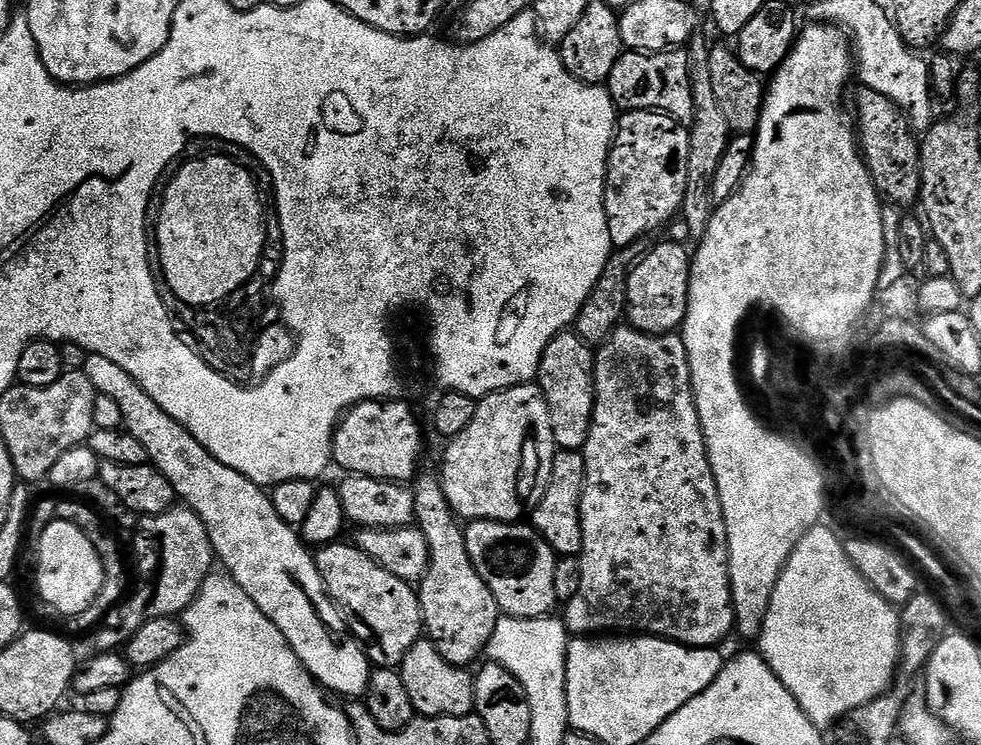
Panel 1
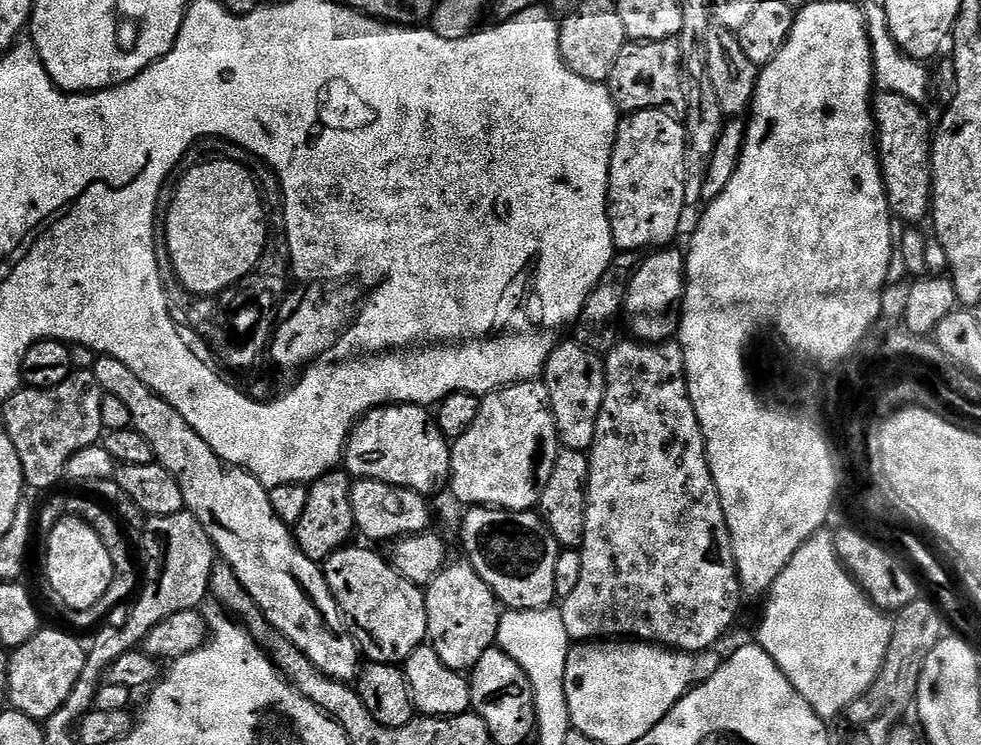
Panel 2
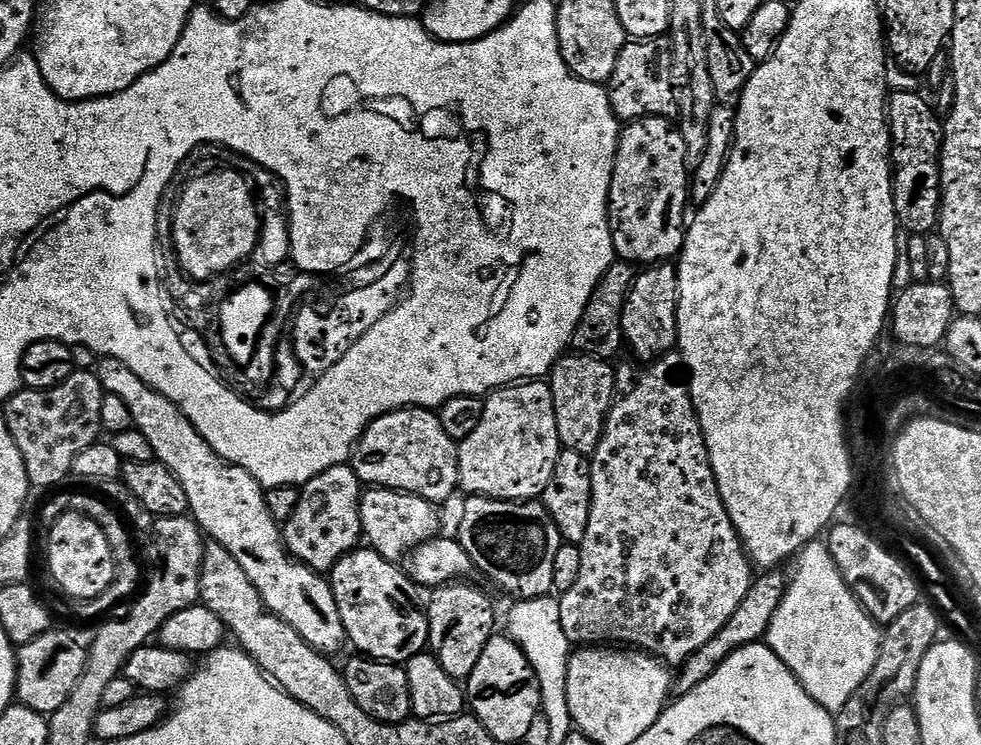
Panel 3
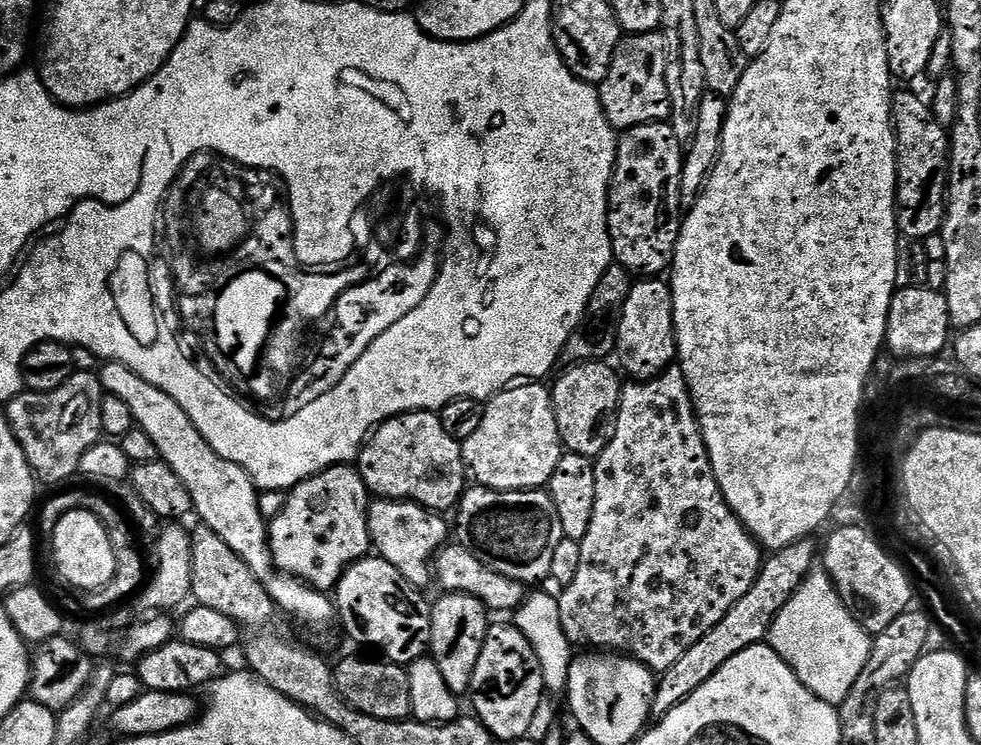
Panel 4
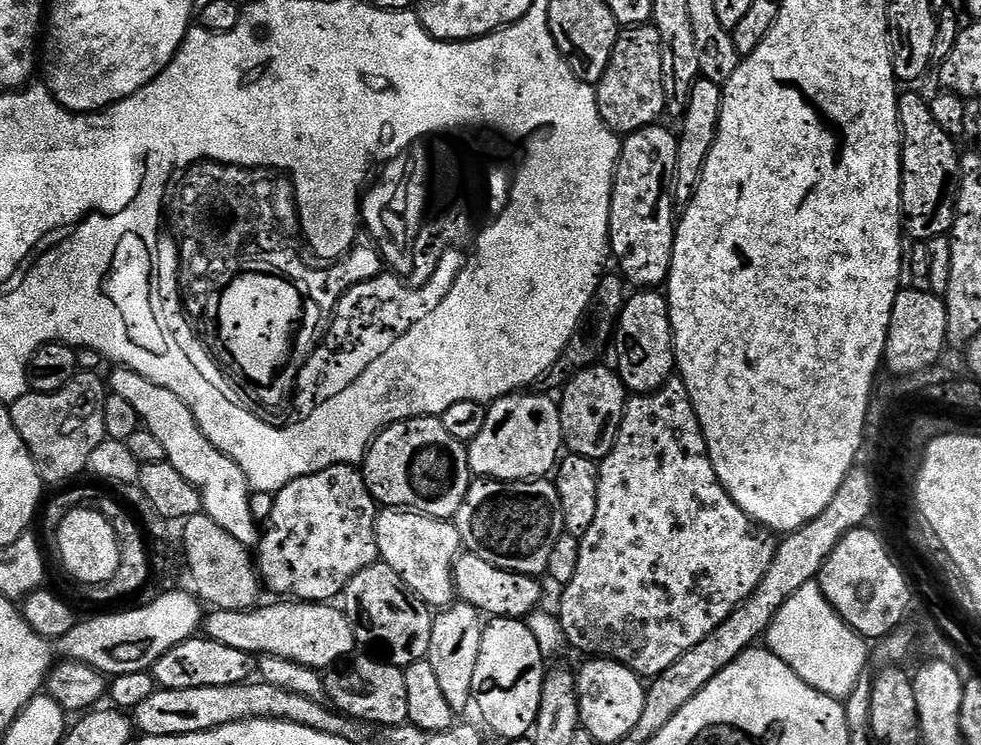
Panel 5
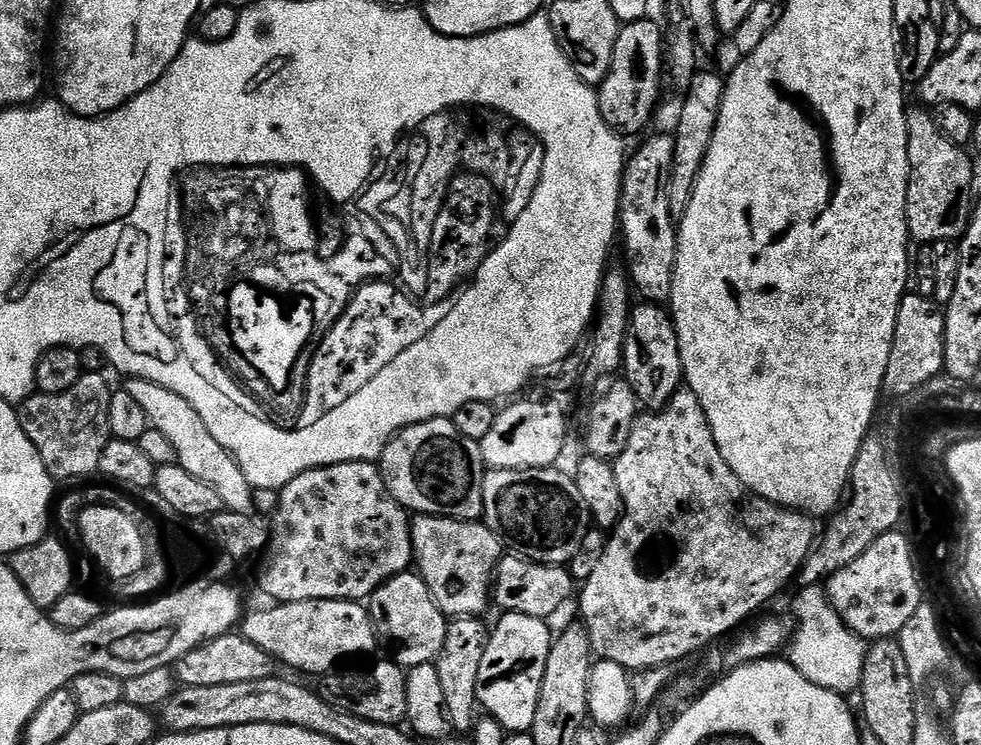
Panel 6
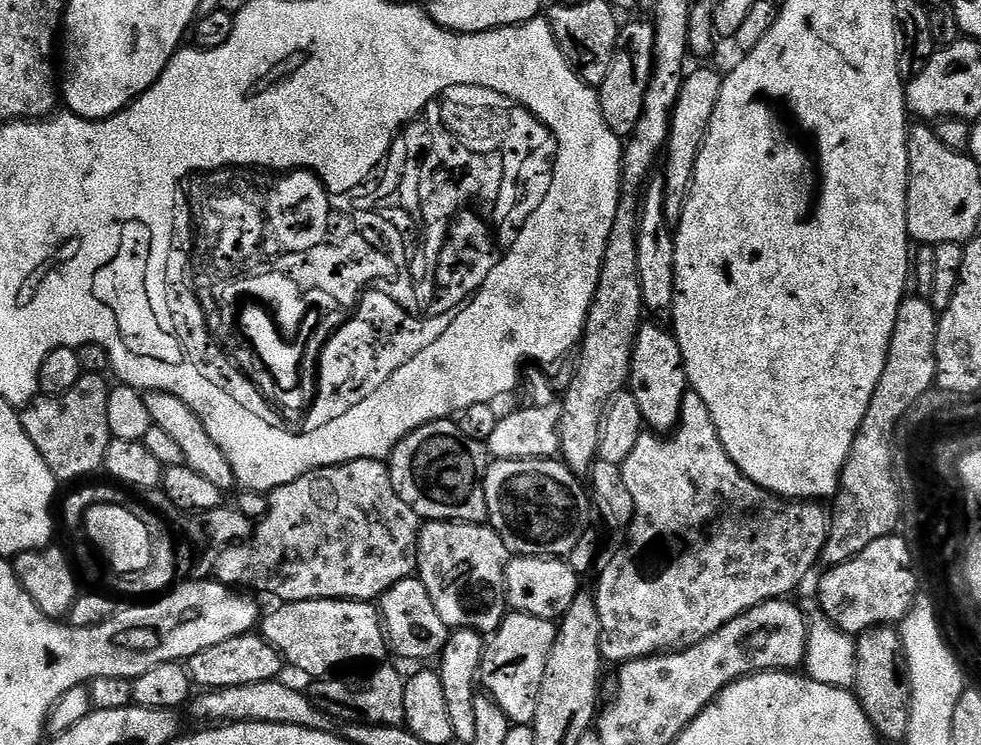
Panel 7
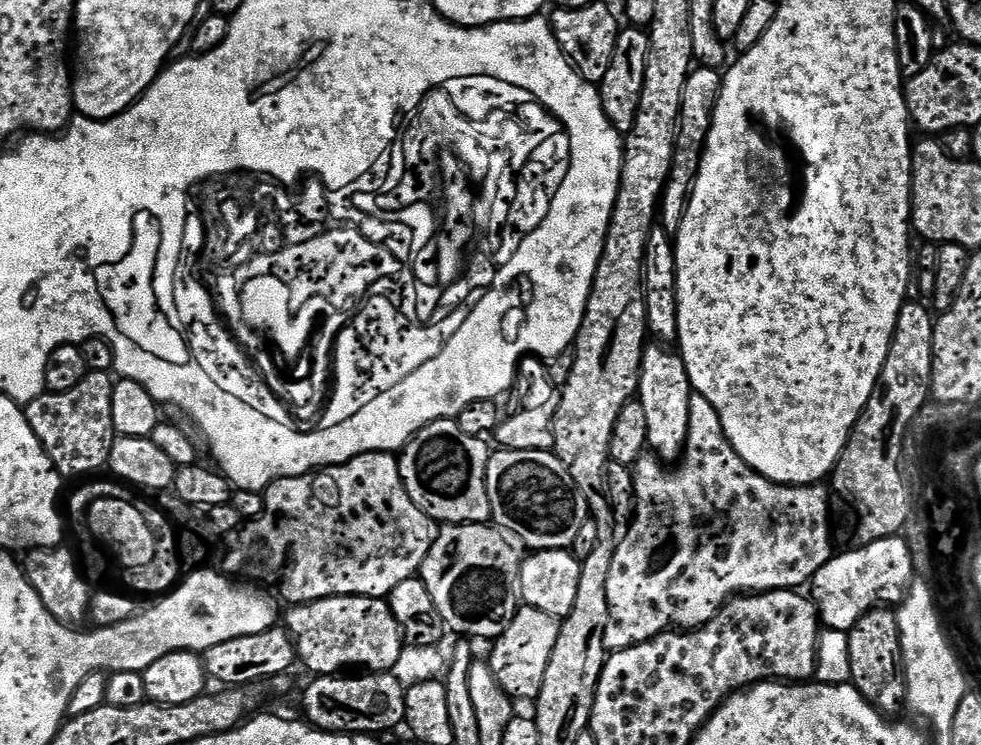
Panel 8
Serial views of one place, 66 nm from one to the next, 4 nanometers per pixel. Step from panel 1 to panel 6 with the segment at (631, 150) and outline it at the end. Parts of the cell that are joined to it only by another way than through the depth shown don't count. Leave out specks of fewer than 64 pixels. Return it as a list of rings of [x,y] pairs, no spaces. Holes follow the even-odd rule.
[[[671,135],[652,136],[640,144],[636,153],[627,157],[624,166],[624,179],[620,181],[620,214],[618,236],[624,239],[624,256],[628,259],[626,271],[629,281],[637,293],[641,292],[645,301],[663,305],[672,299],[672,283],[676,269],[677,221],[672,220],[671,176],[674,166],[675,142]]]

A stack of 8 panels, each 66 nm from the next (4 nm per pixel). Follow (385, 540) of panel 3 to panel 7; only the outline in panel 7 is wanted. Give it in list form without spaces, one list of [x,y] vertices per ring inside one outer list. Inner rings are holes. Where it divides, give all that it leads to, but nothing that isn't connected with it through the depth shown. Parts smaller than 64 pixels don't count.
[[[432,522],[423,529],[422,540],[427,548],[426,555],[418,568],[418,578],[426,586],[434,602],[434,610],[438,610],[442,622],[446,622],[449,629],[472,628],[481,634],[491,634],[499,628],[504,617],[509,615],[508,564],[510,554],[503,539],[505,540],[505,537],[487,523]]]

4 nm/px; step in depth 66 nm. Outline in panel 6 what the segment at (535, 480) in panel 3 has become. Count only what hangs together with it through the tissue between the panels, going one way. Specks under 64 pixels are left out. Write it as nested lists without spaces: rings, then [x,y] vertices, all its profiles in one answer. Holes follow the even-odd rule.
[[[517,399],[515,402],[517,404],[512,404],[509,408],[500,408],[496,413],[496,421],[494,422],[494,427],[490,429],[490,434],[486,434],[484,440],[479,441],[478,444],[478,456],[488,463],[487,467],[489,469],[493,468],[505,468],[506,470],[530,470],[531,468],[550,468],[557,463],[556,459],[564,452],[564,435],[568,432],[568,420],[564,417],[564,412],[556,404],[551,404],[548,400],[520,400]]]

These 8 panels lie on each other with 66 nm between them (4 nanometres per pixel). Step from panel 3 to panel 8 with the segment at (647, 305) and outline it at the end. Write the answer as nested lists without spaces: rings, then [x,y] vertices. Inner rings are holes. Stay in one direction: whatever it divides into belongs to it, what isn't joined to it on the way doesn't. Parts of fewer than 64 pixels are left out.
[[[652,342],[645,347],[640,367],[640,381],[638,382],[638,398],[642,402],[642,411],[646,414],[646,430],[648,431],[648,448],[656,456],[664,460],[679,461],[684,454],[684,447],[688,441],[690,430],[690,398],[693,396],[690,374],[686,374],[684,360],[679,351],[670,349],[660,342]]]

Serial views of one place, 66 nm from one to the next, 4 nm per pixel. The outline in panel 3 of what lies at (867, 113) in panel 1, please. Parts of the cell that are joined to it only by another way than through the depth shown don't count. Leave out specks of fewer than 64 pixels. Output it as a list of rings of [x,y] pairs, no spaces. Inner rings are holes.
[[[893,91],[886,111],[892,133],[892,197],[896,219],[905,233],[928,236],[940,222],[940,147],[944,125],[919,91]]]

